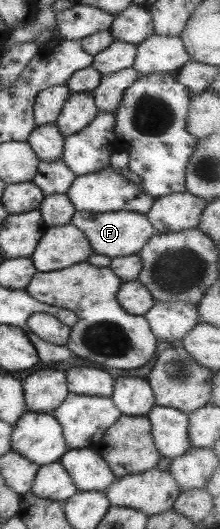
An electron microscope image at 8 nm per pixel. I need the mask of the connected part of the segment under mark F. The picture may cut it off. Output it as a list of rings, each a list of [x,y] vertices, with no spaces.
[[[78,210],[72,214],[70,224],[74,225],[79,231],[82,231],[82,234],[90,244],[93,258],[103,259],[104,261],[118,256],[137,254],[146,245],[146,241],[152,235],[155,235],[155,230],[145,215],[128,210],[97,214]]]

